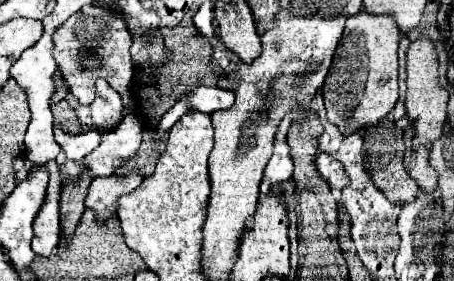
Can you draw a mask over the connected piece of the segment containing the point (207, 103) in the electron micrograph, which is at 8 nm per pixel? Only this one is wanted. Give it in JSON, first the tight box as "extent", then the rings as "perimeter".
{"extent":[151,85,233,141],"perimeter":[[[199,85],[191,93],[179,97],[179,101],[175,101],[175,105],[157,123],[157,129],[151,133],[151,139],[161,141],[169,133],[169,129],[191,109],[199,109],[203,113],[213,113],[217,109],[231,107],[231,103],[233,103],[233,93],[229,89]]]}

